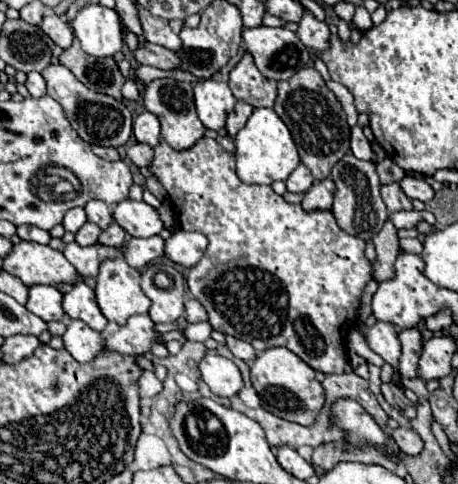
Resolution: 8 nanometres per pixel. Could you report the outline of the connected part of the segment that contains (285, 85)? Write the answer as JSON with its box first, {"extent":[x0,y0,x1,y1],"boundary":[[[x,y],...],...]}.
{"extent":[274,68,350,180],"boundary":[[[302,68],[290,80],[278,82],[278,98],[274,102],[276,114],[288,126],[302,164],[312,172],[314,180],[330,176],[332,166],[350,150],[350,126],[336,96],[326,88],[322,76],[314,68]]]}

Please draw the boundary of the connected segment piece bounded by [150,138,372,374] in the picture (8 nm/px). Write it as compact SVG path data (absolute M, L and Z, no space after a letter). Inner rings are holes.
M200 138L192 148L184 150L184 152L176 152L174 148L170 148L164 142L158 142L154 146L154 160L150 164L150 172L156 176L156 180L166 188L168 198L172 202L172 208L176 212L178 224L182 230L194 230L194 232L202 232L208 238L208 248L202 256L202 260L198 264L194 264L188 270L186 276L186 284L188 290L192 292L192 296L204 306L204 310L208 312L208 324L214 330L220 330L226 336L234 336L240 338L248 344L252 344L252 348L256 352L264 350L264 348L272 348L272 346L284 346L288 350L292 350L300 360L304 360L310 368L314 368L316 372L322 374L342 374L346 372L348 366L348 356L346 356L346 342L342 338L346 338L348 330L358 322L358 306L360 306L360 296L362 290L366 286L366 282L372 280L372 268L370 262L364 256L364 240L356 240L354 236L348 236L344 230L338 228L334 216L330 210L316 210L316 212L304 212L298 204L288 204L282 196L278 196L270 186L260 186L260 184L244 184L236 172L234 172L234 156L230 152L226 152L216 140L212 138ZM206 278L206 290L198 292L198 280Z

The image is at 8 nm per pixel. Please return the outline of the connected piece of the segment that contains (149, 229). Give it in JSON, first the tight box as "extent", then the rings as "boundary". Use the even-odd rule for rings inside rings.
{"extent":[112,200,164,238],"boundary":[[[122,200],[114,206],[112,216],[118,226],[122,226],[130,236],[136,238],[150,238],[164,228],[158,212],[146,202]]]}

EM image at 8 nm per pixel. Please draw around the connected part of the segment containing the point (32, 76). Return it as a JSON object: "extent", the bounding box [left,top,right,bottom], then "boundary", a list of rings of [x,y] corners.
{"extent":[26,72,46,98],"boundary":[[[28,72],[28,78],[26,78],[26,90],[30,92],[32,98],[42,98],[46,96],[46,84],[44,84],[44,78],[38,74],[38,72]]]}

